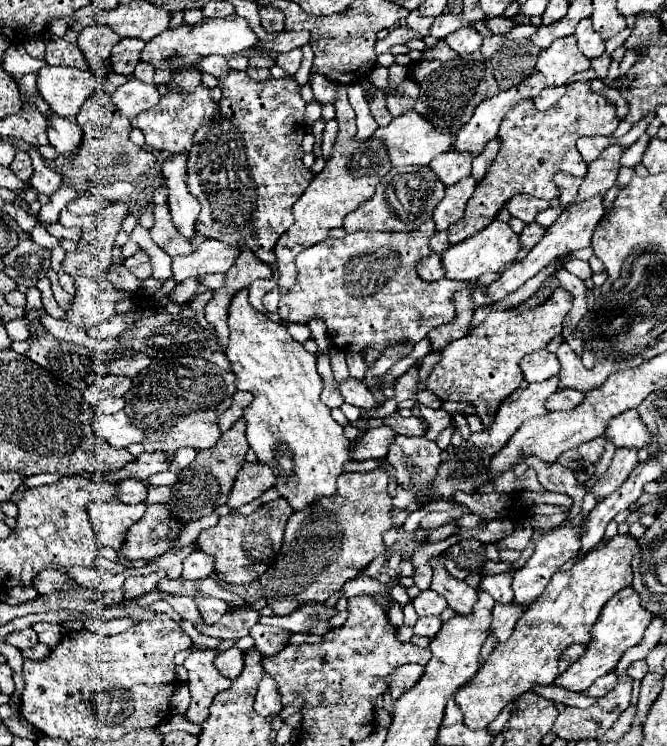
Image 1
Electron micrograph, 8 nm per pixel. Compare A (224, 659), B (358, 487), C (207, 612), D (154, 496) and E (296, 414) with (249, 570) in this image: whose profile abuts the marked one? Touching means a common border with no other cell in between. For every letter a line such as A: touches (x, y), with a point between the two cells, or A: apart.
A: apart
B: touches (278, 549)
C: apart
D: apart
E: touches (288, 502)

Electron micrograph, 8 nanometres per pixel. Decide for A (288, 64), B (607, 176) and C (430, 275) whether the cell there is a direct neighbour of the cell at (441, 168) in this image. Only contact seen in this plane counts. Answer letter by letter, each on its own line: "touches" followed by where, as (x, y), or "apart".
A: apart
B: apart
C: apart

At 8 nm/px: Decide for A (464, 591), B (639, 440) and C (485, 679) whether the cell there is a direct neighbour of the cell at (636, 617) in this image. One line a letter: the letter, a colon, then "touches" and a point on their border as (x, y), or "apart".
A: apart
B: apart
C: touches (602, 608)

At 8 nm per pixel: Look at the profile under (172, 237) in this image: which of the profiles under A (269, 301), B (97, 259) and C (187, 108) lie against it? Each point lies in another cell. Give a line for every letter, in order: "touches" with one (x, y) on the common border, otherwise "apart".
A: apart
B: apart
C: apart

